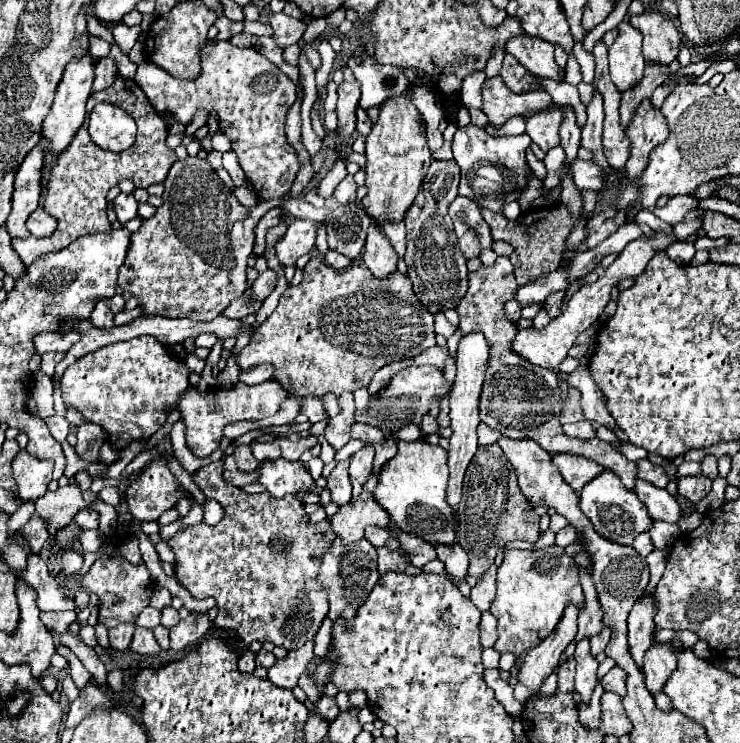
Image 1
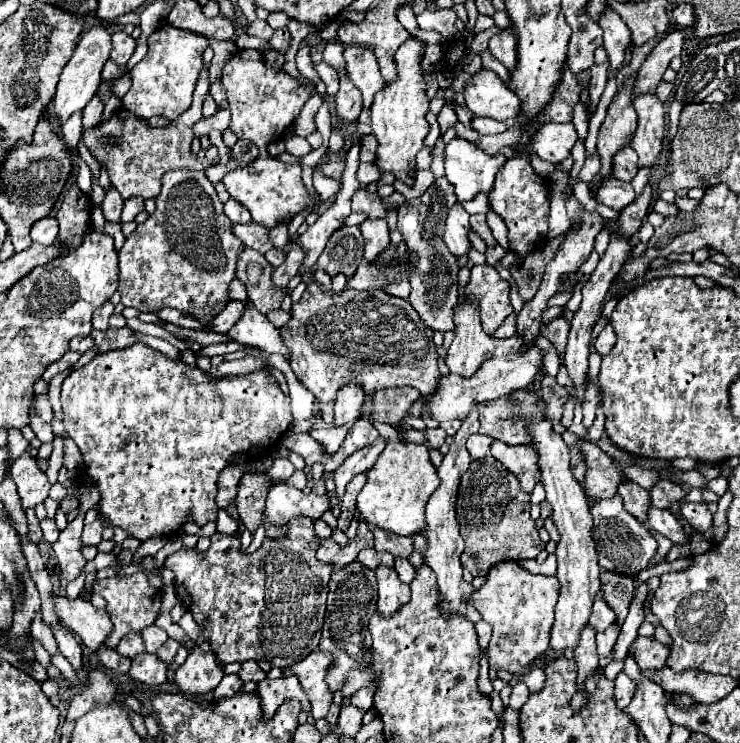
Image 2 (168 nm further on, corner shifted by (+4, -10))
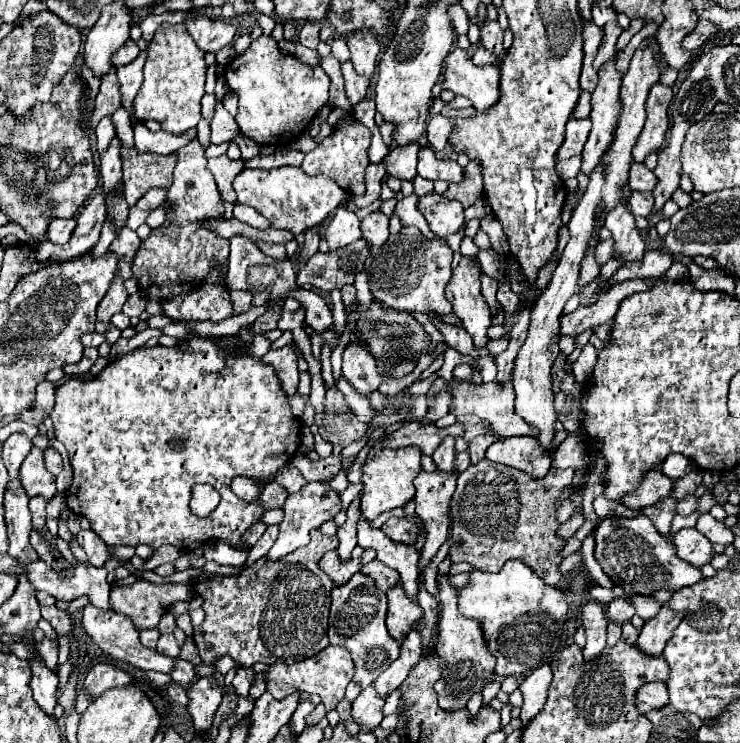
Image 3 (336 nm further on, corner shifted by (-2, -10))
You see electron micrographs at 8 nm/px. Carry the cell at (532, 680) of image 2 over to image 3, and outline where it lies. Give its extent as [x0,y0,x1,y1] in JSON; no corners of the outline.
[520,664,552,726]

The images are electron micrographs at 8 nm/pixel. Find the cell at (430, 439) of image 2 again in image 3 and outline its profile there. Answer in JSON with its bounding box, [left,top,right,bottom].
[432,436,454,472]

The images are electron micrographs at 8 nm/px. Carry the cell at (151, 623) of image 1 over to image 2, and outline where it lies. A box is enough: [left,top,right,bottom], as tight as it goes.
[142,626,168,654]

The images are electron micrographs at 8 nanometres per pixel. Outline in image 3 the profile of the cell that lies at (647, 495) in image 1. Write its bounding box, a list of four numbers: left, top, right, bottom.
[674,528,714,568]

